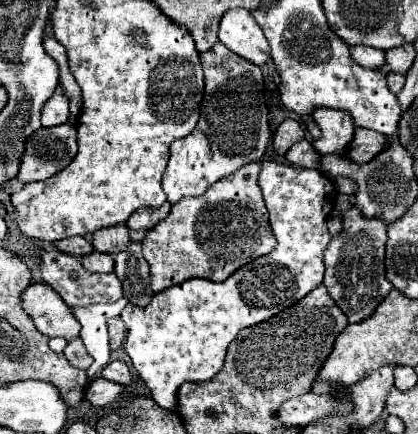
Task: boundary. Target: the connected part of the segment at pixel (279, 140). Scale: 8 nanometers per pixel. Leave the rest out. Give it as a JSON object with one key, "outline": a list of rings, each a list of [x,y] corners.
{"outline":[[[286,119],[274,133],[274,139],[272,139],[272,145],[274,145],[274,151],[278,153],[278,157],[284,157],[286,151],[304,137],[304,129],[300,127],[298,121],[294,119]]]}

